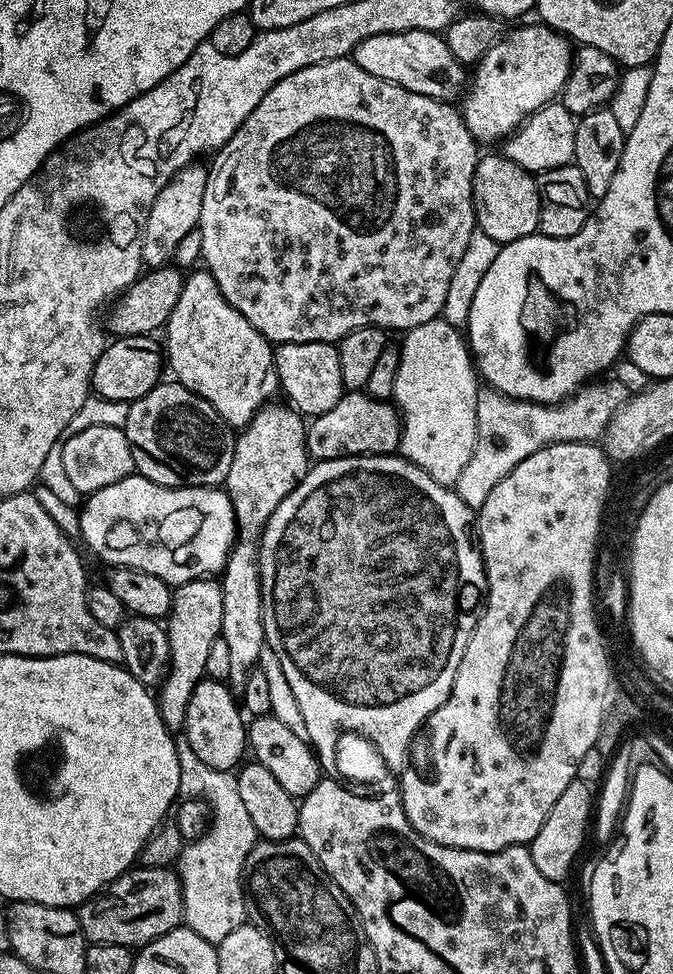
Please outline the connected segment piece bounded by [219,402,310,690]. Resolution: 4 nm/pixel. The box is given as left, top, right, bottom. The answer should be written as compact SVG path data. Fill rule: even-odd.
M269 402L258 409L252 421L237 435L234 462L230 462L226 481L226 491L236 515L237 537L219 581L222 590L220 639L226 642L230 657L227 683L236 690L243 689L252 669L259 665L260 655L266 647L260 585L260 536L270 514L278 510L278 502L282 502L282 498L298 486L310 467L305 417L287 403L276 403Z

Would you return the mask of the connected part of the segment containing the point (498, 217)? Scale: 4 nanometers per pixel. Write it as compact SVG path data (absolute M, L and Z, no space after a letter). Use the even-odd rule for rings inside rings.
M502 154L496 156L481 155L474 170L472 183L472 201L476 207L476 226L479 231L490 234L501 246L514 242L518 238L533 235L540 227L540 191L536 185L537 177L522 166L510 162Z

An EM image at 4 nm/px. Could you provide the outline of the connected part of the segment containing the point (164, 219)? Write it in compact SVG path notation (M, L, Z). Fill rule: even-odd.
M203 163L187 164L158 194L144 223L142 258L149 269L165 267L175 257L178 242L197 231L202 214L202 194L206 194L208 168Z

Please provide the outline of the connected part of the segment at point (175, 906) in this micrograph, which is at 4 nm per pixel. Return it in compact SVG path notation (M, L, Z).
M172 868L128 869L96 896L79 905L82 934L88 944L113 944L139 950L151 940L181 927L184 918L184 897L179 875Z

